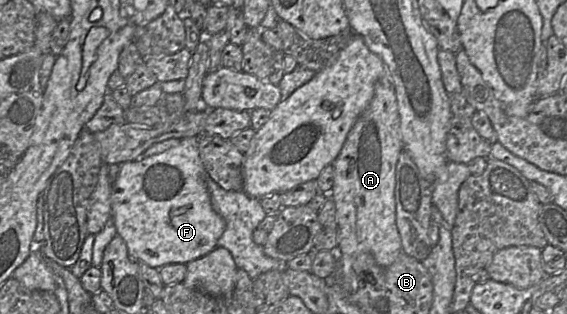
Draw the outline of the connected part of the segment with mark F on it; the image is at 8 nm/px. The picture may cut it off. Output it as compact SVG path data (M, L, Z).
M199 137L183 138L178 146L162 153L118 165L119 174L111 192L111 217L117 235L125 241L128 254L133 260L160 269L171 263L187 264L217 247L226 229L226 222L211 204L206 183L207 173L200 157Z

